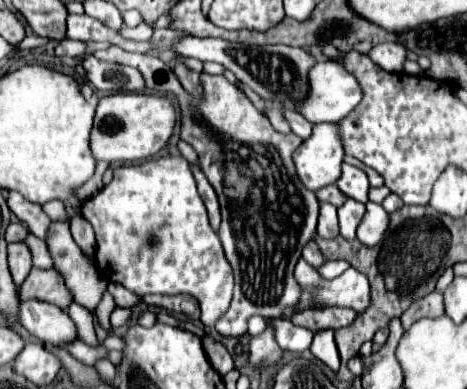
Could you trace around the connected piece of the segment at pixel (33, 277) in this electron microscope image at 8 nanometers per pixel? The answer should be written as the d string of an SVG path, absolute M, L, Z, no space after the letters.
M32 268L28 278L22 282L18 296L20 296L20 300L36 298L42 302L50 302L62 310L66 310L68 304L72 302L72 296L64 286L64 278L54 268L50 268L50 270Z

